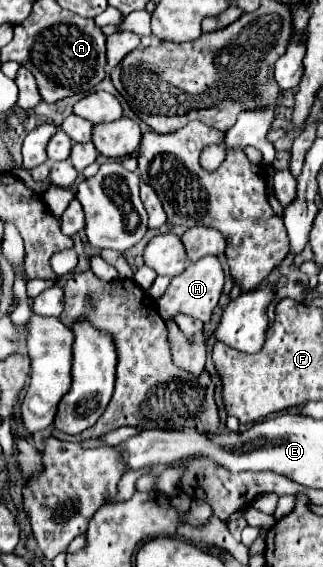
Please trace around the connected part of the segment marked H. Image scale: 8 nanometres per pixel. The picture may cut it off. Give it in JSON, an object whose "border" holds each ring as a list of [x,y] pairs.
{"border":[[[204,256],[198,262],[188,264],[188,268],[182,274],[178,274],[170,280],[168,290],[158,300],[158,312],[164,320],[174,320],[176,314],[186,314],[186,316],[198,318],[202,322],[208,322],[212,316],[212,310],[216,308],[218,298],[222,294],[222,286],[224,286],[224,272],[222,272],[220,260],[216,256]]]}

